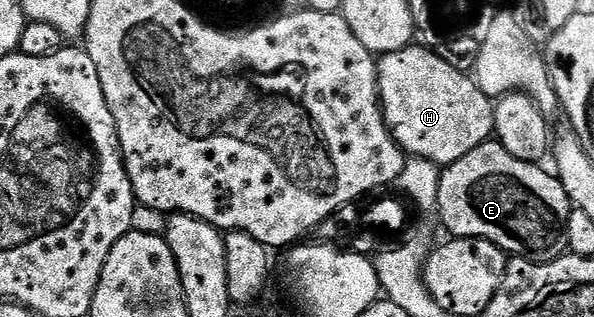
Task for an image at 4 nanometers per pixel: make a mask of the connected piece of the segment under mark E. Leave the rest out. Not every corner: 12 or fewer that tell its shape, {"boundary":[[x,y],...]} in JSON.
{"boundary":[[490,139],[444,166],[454,238],[506,255],[569,253],[571,202],[540,164]]}

